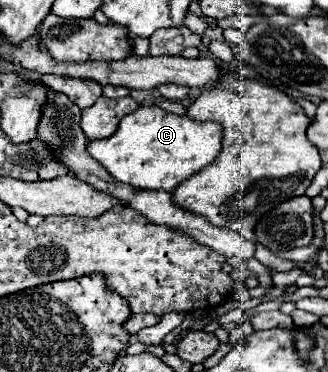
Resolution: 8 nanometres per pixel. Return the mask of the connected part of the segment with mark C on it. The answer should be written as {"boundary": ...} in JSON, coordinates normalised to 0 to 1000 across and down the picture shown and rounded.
{"boundary":[[[424,285],[387,306],[363,349],[320,371],[271,382],[271,414],[363,489],[430,511],[509,511],[527,516],[558,484],[607,462],[674,403],[680,344],[662,328],[601,328],[570,306],[521,306],[485,285]]]}

